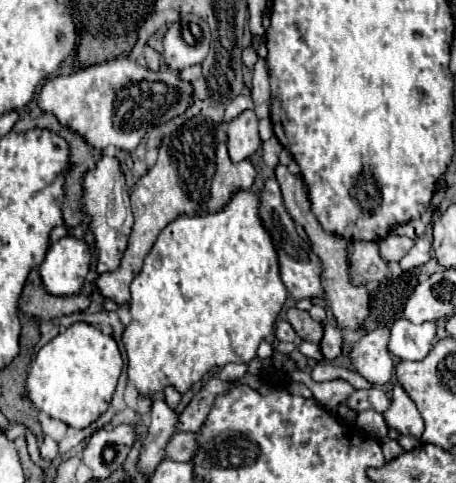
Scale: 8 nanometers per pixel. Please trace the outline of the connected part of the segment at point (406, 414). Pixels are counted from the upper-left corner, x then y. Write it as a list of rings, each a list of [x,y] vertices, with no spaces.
[[[402,385],[394,387],[392,405],[384,413],[384,419],[386,419],[388,427],[398,429],[404,435],[420,437],[422,431],[424,431],[424,421],[422,421],[418,409],[416,409],[416,403],[410,399],[410,395],[406,395]]]

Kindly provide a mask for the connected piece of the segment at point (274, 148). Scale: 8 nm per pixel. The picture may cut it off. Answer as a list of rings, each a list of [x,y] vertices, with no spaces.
[[[272,137],[270,141],[264,143],[264,161],[266,163],[278,163],[278,153],[282,151],[282,145]]]

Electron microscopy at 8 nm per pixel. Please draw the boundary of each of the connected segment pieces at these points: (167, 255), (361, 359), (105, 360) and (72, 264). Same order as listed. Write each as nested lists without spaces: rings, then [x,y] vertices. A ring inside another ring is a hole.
[[[238,189],[222,211],[194,215],[194,217],[180,215],[176,221],[172,221],[170,225],[166,225],[160,231],[152,251],[148,253],[148,257],[144,261],[142,271],[136,275],[136,279],[130,285],[130,291],[132,291],[130,313],[134,317],[134,323],[128,325],[122,335],[122,343],[128,353],[128,381],[136,385],[140,395],[160,393],[166,385],[174,385],[180,393],[186,393],[190,389],[190,385],[198,383],[214,367],[224,367],[226,363],[248,363],[256,355],[260,341],[268,339],[274,333],[276,319],[282,311],[282,305],[286,303],[288,293],[286,293],[286,287],[282,287],[282,279],[278,275],[278,255],[274,251],[274,243],[270,243],[270,233],[266,231],[266,227],[262,227],[262,221],[258,219],[258,203],[260,203],[260,195],[256,191]]]
[[[378,327],[362,335],[360,341],[356,341],[352,347],[352,365],[372,385],[384,385],[392,377],[394,363],[388,351],[388,339],[390,329]]]
[[[74,323],[38,351],[26,379],[28,397],[52,419],[60,419],[74,429],[84,429],[108,409],[122,365],[120,349],[112,337],[94,325]]]
[[[72,235],[58,239],[46,251],[40,265],[44,289],[52,295],[76,295],[90,271],[90,247],[84,239]]]

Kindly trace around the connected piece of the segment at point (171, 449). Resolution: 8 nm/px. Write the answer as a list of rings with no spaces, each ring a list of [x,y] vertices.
[[[192,431],[172,435],[172,439],[166,445],[166,457],[170,457],[172,461],[192,461],[196,453],[196,439],[198,433]]]

